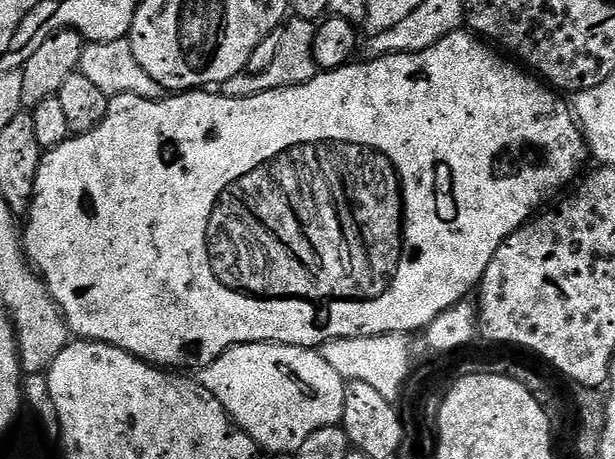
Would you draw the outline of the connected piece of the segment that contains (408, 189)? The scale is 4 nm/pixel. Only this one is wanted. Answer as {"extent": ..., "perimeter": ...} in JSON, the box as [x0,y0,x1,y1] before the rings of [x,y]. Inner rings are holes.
{"extent":[22,29,589,369],"perimeter":[[[467,29],[450,33],[442,37],[438,45],[430,45],[430,49],[413,55],[383,55],[377,59],[369,58],[367,62],[353,61],[347,67],[339,67],[333,71],[320,71],[313,79],[306,81],[306,85],[274,89],[270,93],[258,93],[258,97],[245,99],[231,99],[219,93],[209,93],[204,89],[172,93],[163,99],[143,99],[137,95],[113,95],[108,100],[106,117],[97,127],[90,129],[84,135],[72,135],[62,145],[45,150],[40,157],[38,177],[34,181],[34,197],[28,207],[26,216],[28,224],[25,227],[23,224],[22,227],[22,246],[29,263],[32,264],[33,271],[44,280],[48,292],[52,294],[54,301],[64,314],[69,332],[84,341],[105,343],[114,345],[118,349],[126,349],[126,353],[136,355],[161,369],[188,369],[184,367],[203,369],[211,365],[219,355],[229,351],[231,347],[237,347],[239,343],[284,343],[288,347],[316,349],[326,341],[342,337],[374,337],[393,333],[413,333],[412,331],[420,333],[427,329],[443,311],[450,309],[456,303],[467,300],[471,296],[468,294],[471,291],[473,294],[474,289],[479,288],[480,278],[486,273],[502,241],[506,241],[520,227],[529,222],[545,206],[543,203],[551,195],[559,196],[561,194],[559,191],[581,174],[580,166],[584,163],[584,155],[586,159],[589,154],[588,145],[584,141],[584,132],[580,130],[571,106],[567,102],[563,103],[560,100],[563,98],[553,88],[545,85],[539,78],[533,77],[527,70],[521,69],[511,58],[505,57],[499,50],[493,49],[485,40],[473,35]]]}

